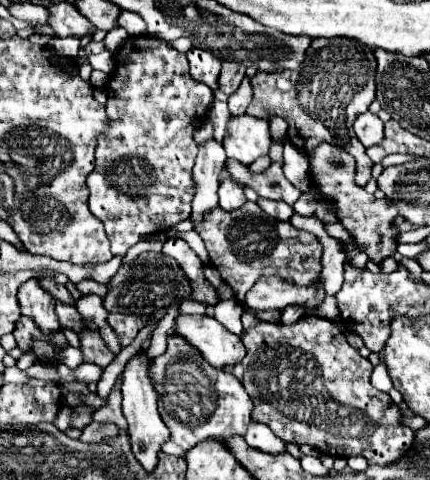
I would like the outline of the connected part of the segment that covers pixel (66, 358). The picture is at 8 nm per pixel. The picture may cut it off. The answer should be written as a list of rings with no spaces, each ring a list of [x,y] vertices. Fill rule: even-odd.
[[[68,345],[65,349],[60,350],[57,358],[59,362],[62,361],[62,363],[71,369],[76,369],[76,367],[79,367],[83,363],[81,350],[70,345]]]

